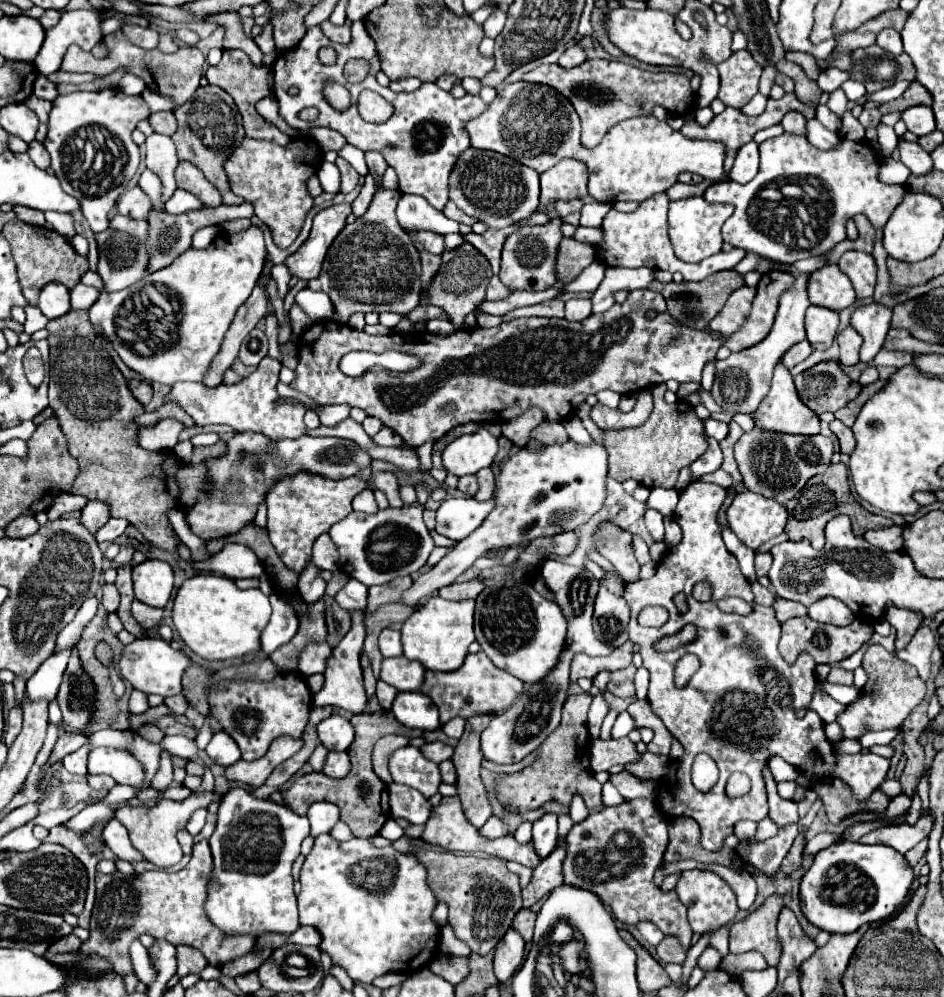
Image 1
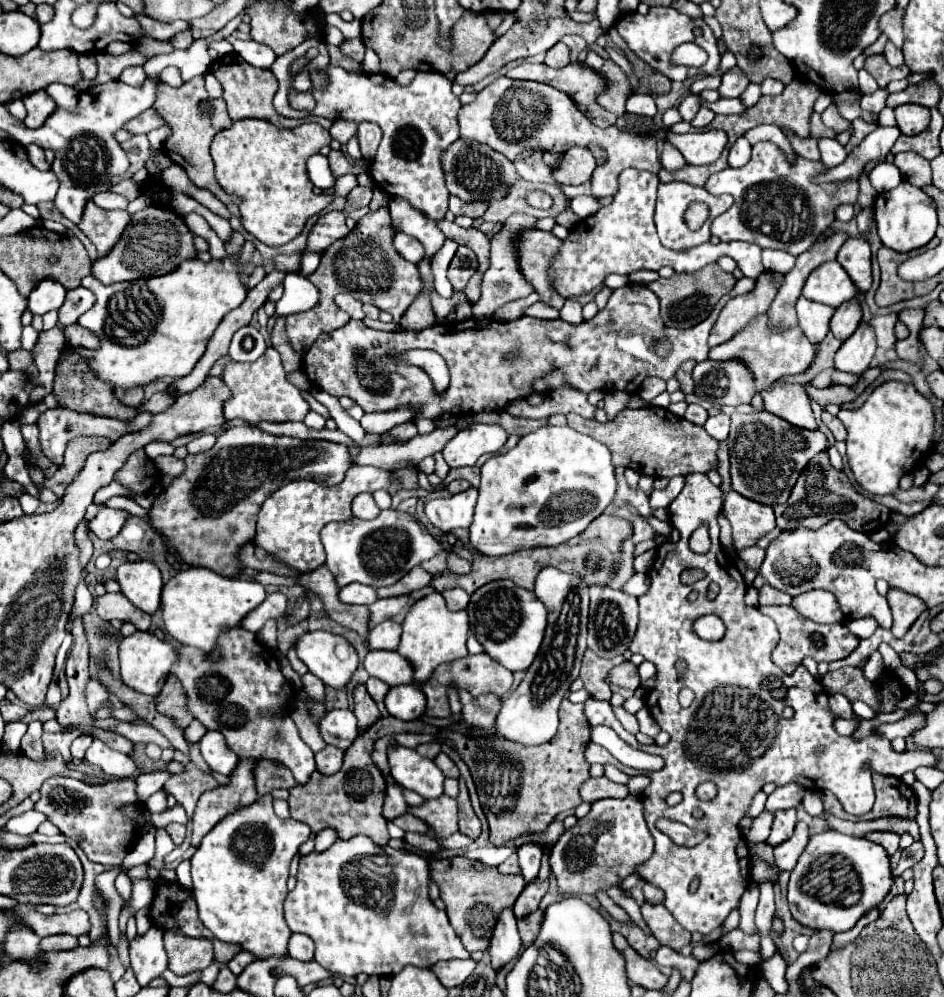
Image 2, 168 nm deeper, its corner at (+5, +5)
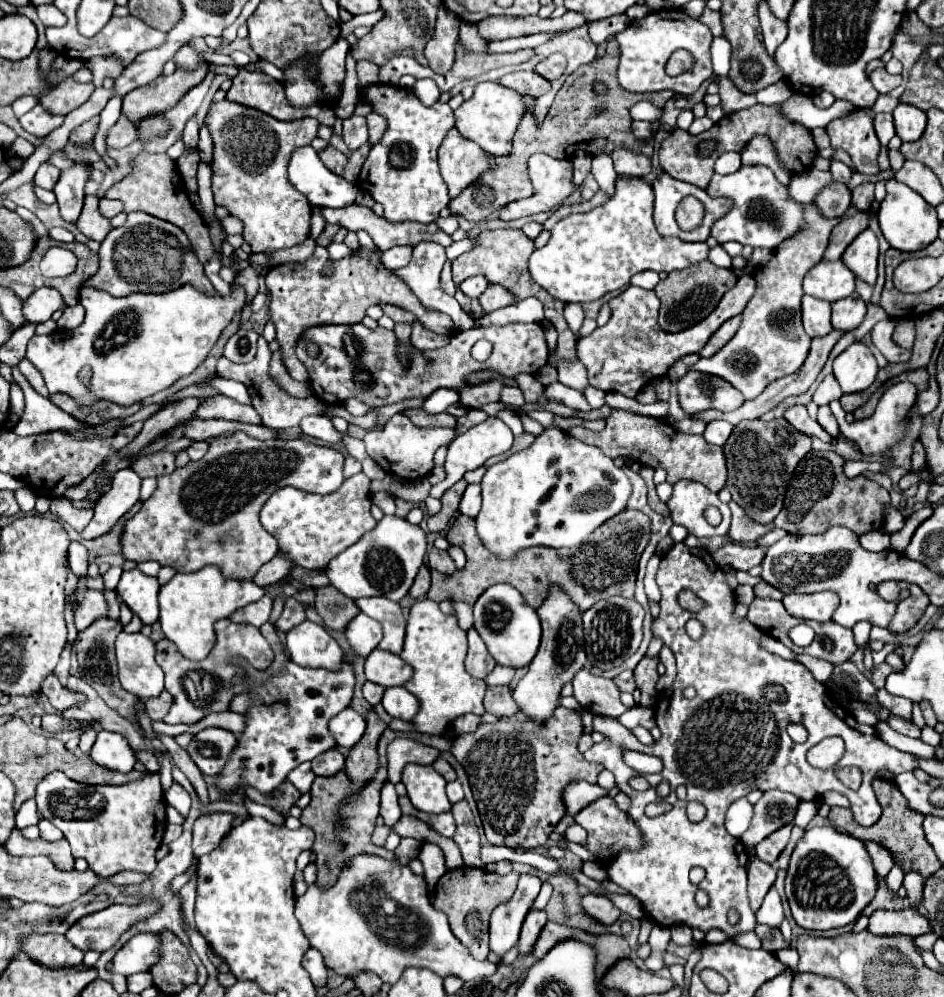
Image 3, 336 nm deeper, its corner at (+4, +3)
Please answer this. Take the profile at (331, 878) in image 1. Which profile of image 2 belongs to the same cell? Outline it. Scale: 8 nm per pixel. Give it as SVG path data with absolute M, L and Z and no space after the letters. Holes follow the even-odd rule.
M354 836L350 840L336 840L326 852L318 854L318 852L312 852L308 856L302 856L300 858L300 868L298 868L298 874L296 874L296 888L294 892L288 894L286 902L284 902L284 916L286 916L286 922L288 922L288 928L292 932L300 932L300 934L306 934L314 940L316 944L316 962L320 966L324 966L328 972L332 974L342 974L342 976L358 976L360 972L368 974L368 976L394 976L398 974L404 966L412 964L412 966L418 966L418 968L432 968L436 962L440 960L454 960L454 958L470 958L470 954L466 952L466 948L462 946L460 938L456 936L454 928L450 926L448 922L448 916L444 910L438 910L430 896L428 896L428 864L424 860L424 856L416 854L416 852L402 852L402 850L394 850L390 846L378 846L374 844L374 840L366 838L366 836Z

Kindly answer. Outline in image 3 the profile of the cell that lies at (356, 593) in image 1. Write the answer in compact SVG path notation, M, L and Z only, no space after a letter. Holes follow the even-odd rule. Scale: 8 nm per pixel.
M371 596L371 598L357 598L355 604L361 608L361 612L379 620L383 626L383 640L377 648L401 654L403 650L403 636L405 636L405 618L401 614L401 608L397 602L391 602L383 596Z

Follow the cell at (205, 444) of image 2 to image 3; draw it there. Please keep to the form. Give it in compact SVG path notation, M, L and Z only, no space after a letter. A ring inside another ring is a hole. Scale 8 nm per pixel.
M191 442L191 446L187 448L187 454L191 460L201 460L207 450L209 450L209 442Z

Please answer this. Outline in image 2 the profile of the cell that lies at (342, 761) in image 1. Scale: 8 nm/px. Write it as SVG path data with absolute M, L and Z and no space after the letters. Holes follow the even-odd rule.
M326 746L316 754L316 770L326 776L336 774L342 766L342 758L344 758L342 750L338 750L336 746Z

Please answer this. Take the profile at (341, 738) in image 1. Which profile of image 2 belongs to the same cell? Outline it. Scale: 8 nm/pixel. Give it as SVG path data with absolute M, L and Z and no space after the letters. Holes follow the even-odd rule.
M330 710L320 720L320 732L326 744L346 750L358 736L358 726L352 710Z

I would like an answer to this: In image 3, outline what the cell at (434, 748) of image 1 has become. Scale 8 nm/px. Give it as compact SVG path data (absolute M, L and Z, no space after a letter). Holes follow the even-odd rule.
M395 738L387 747L388 781L397 784L405 764L433 764L439 756L437 748L425 746L411 738Z

